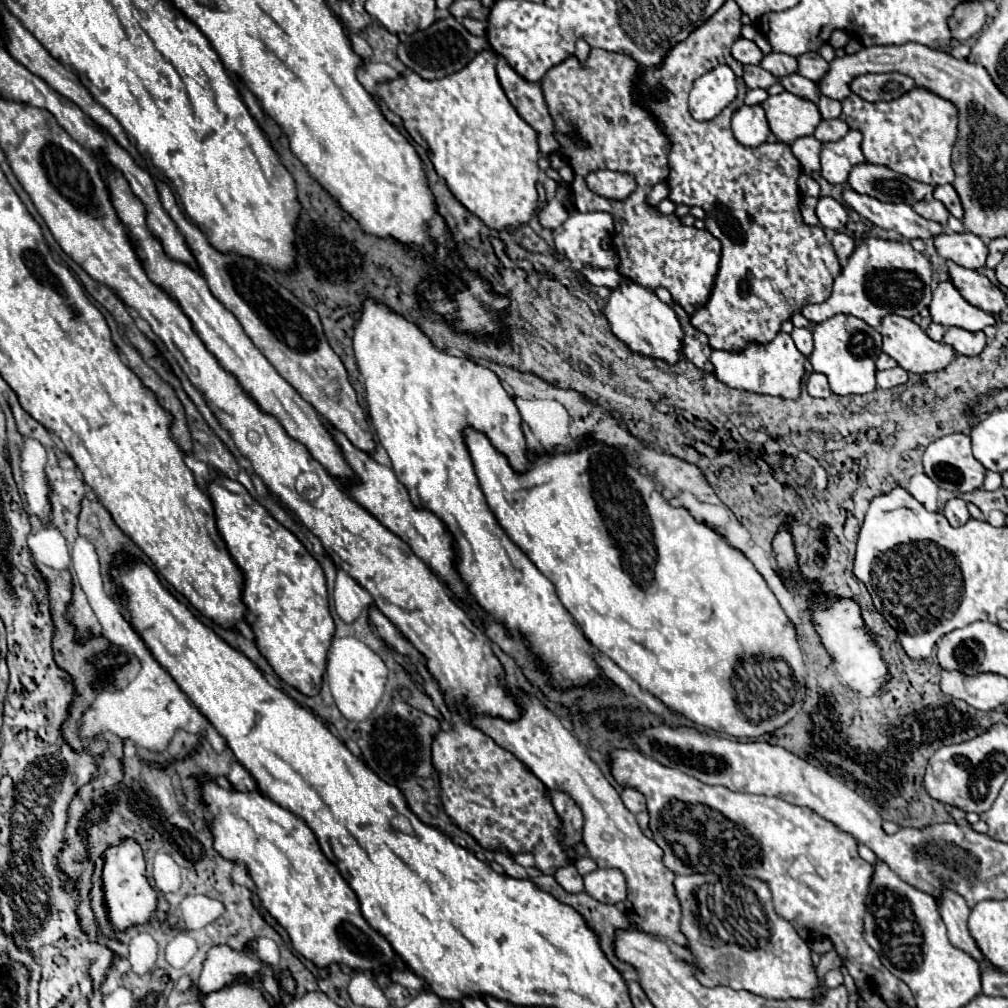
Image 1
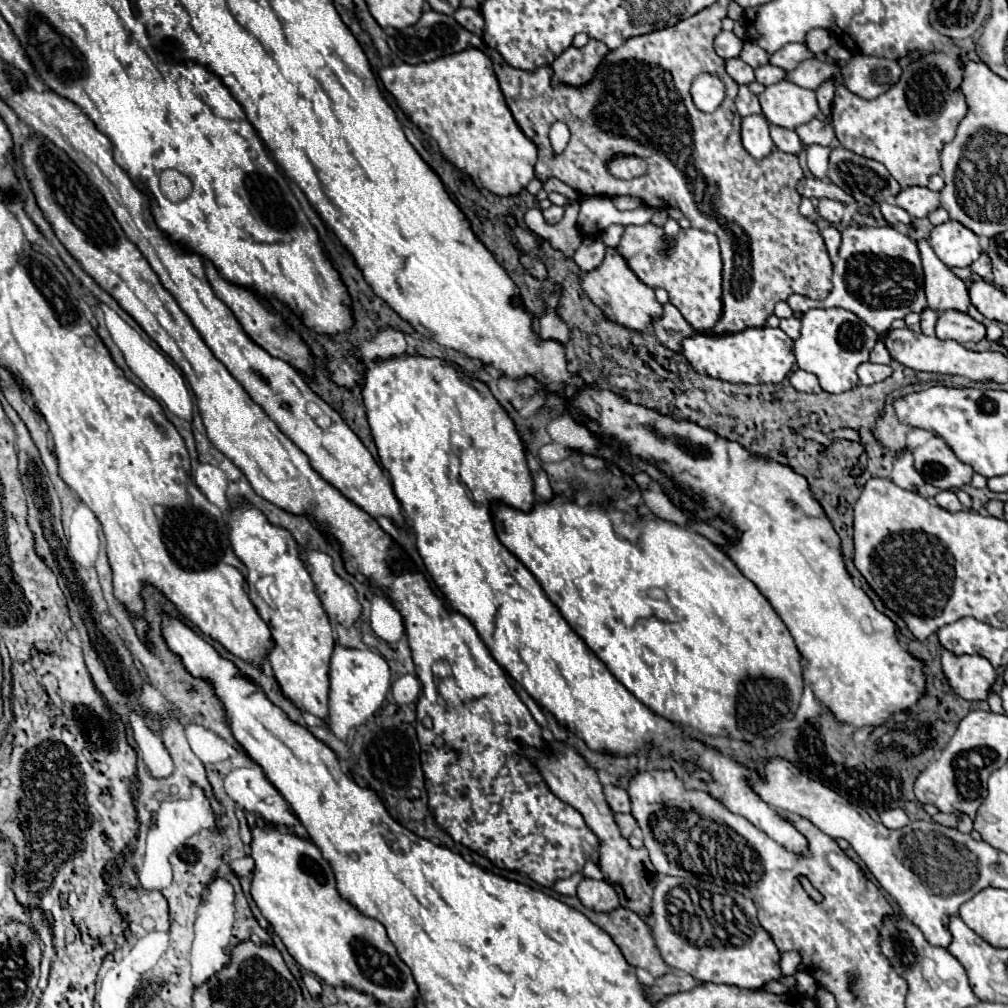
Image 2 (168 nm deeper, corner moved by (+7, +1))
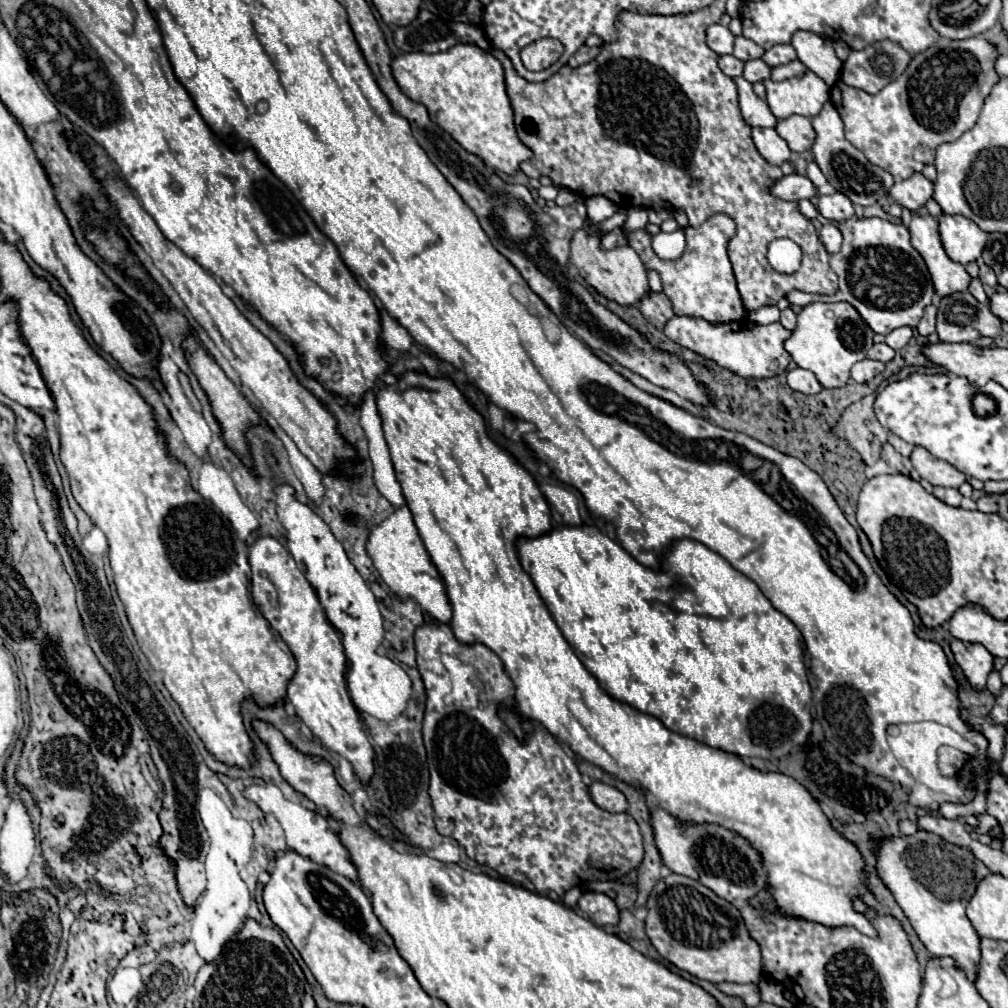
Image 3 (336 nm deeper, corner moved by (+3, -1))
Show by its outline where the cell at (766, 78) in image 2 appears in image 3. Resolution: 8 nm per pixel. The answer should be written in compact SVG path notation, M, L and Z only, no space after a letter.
M746 60L742 76L752 84L762 82L762 80L770 78L770 66L766 66L764 60Z

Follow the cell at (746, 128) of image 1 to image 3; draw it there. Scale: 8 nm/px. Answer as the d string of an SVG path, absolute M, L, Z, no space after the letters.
M752 128L752 140L758 148L758 152L770 162L770 164L784 164L790 160L792 152L782 140L774 128Z

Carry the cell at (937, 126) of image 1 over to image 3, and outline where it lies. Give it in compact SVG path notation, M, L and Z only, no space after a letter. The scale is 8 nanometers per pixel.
M974 36L968 40L948 40L940 38L934 46L926 48L920 54L914 54L908 68L894 82L884 86L878 94L868 94L864 90L846 86L838 80L832 86L832 104L840 112L840 118L846 126L846 140L854 144L872 164L890 172L896 180L904 180L912 176L912 172L922 172L924 164L934 162L934 152L944 142L958 140L964 132L968 132L982 110L984 98L990 94L992 86L1000 80L994 64L1000 54L990 40L982 36Z

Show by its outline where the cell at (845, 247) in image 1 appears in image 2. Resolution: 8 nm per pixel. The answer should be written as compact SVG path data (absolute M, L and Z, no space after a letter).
M828 226L828 228L822 230L822 238L826 242L826 248L828 248L831 261L835 261L840 248L840 232L834 226Z

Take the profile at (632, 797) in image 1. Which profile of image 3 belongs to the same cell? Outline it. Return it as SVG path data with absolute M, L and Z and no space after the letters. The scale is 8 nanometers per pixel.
M594 780L588 786L588 792L590 792L592 802L596 806L600 806L602 810L606 810L606 812L626 812L628 810L626 796L616 786L610 786L610 784Z

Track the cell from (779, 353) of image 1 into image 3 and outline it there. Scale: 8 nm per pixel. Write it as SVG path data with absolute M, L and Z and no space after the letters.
M672 316L664 324L664 334L670 340L678 342L680 346L694 350L696 354L702 354L704 358L710 358L718 362L722 368L728 368L734 374L744 376L744 378L768 378L768 376L782 374L792 360L790 354L782 346L784 340L790 336L790 332L780 322L760 326L756 322L742 318L738 322L712 324L704 318Z

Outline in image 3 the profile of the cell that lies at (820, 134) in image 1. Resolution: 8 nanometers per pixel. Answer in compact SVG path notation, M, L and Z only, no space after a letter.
M788 116L778 120L776 128L774 128L792 148L792 152L804 152L810 150L812 140L814 140L814 132L812 132L812 124L806 116Z

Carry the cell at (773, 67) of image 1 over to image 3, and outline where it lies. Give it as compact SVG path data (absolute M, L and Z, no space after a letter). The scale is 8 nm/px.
M744 36L734 38L734 56L738 60L746 62L746 60L752 60L752 58L762 58L762 54L764 54L764 50L756 42L752 42Z

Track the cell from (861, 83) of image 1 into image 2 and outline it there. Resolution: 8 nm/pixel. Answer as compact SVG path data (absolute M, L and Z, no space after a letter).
M854 54L852 60L842 68L844 86L866 100L874 100L888 92L900 80L900 74L902 68L896 60L864 54Z

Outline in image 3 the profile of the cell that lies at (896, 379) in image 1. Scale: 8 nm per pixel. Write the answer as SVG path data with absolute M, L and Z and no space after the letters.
M860 360L852 366L852 380L856 382L870 382L874 376L882 374L884 372L884 364L878 362L878 360Z

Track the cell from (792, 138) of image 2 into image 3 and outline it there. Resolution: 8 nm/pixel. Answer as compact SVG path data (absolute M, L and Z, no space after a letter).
M742 76L736 78L734 82L736 82L736 86L738 86L740 110L742 110L742 116L744 116L746 124L748 124L748 126L770 126L770 128L774 128L774 126L776 126L776 118L774 118L774 114L770 112L768 104L754 94L752 84L746 82Z

